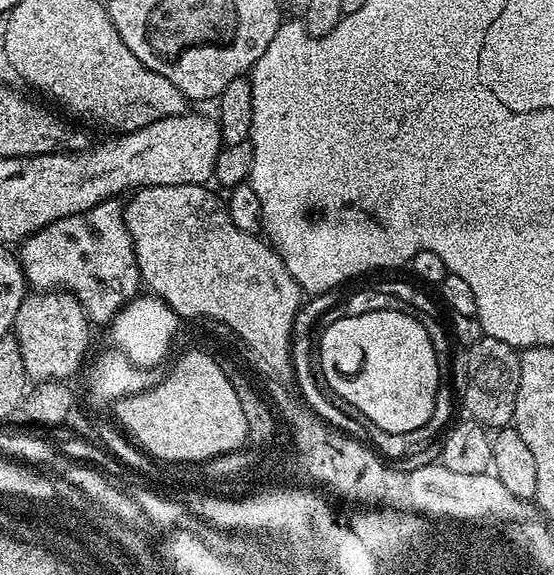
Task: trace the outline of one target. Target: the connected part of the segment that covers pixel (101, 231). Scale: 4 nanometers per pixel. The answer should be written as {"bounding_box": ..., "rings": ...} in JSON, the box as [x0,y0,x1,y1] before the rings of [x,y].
{"bounding_box":[18,198,142,325],"rings":[[[119,198],[103,199],[98,205],[86,209],[82,213],[62,217],[42,229],[38,229],[19,244],[18,258],[25,280],[33,288],[39,289],[41,292],[50,292],[56,288],[68,291],[81,302],[85,313],[96,325],[98,323],[111,324],[115,315],[142,291],[140,269],[134,253],[132,238],[124,224],[124,208]]]}

